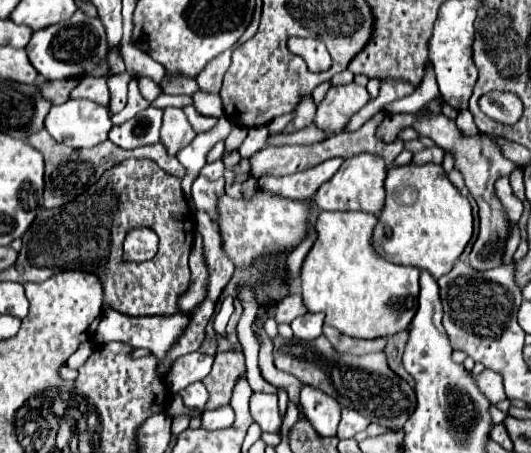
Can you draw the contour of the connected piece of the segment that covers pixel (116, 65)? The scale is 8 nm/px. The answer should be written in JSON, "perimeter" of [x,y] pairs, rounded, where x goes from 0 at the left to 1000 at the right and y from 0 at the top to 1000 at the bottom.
{"perimeter":[[[205,99],[205,104],[209,104],[209,113],[202,121],[205,161],[232,161],[235,143],[232,143],[232,130],[228,130],[228,117],[224,117],[224,99]]]}

